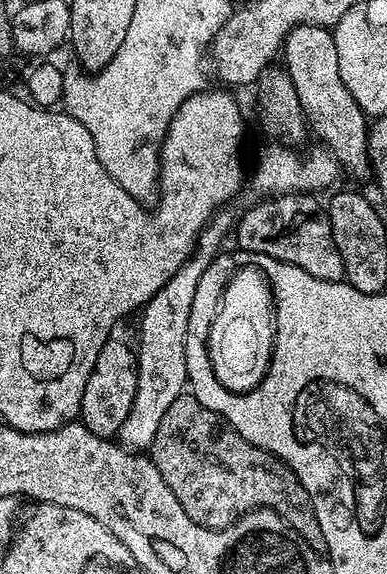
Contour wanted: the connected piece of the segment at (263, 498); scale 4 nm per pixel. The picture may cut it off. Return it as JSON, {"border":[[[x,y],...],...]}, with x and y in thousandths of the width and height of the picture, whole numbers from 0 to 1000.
{"border":[[[473,685],[460,695],[442,699],[432,720],[421,720],[421,733],[411,733],[411,754],[401,754],[390,798],[421,838],[432,838],[452,866],[463,866],[463,880],[473,880],[494,908],[527,918],[597,918],[618,899],[636,897],[641,890],[661,890],[672,882],[703,883],[757,916],[762,929],[788,937],[804,956],[840,960],[824,901],[814,901],[804,866],[793,852],[783,852],[765,824],[729,800],[649,775],[649,768],[628,763],[574,723],[527,709],[496,685]]]}

